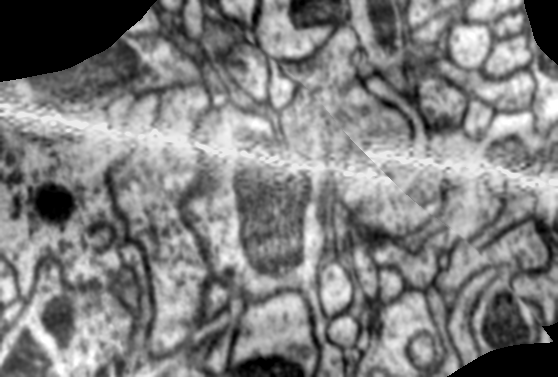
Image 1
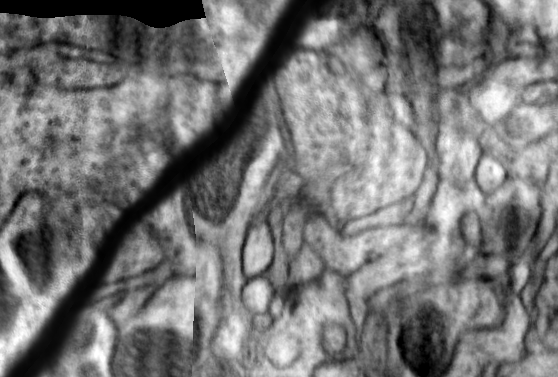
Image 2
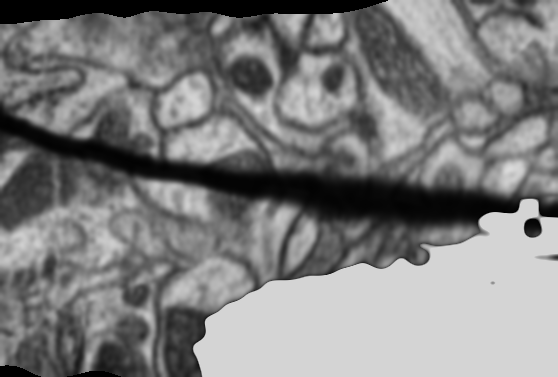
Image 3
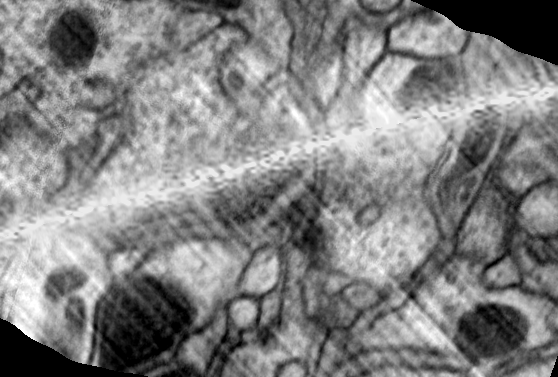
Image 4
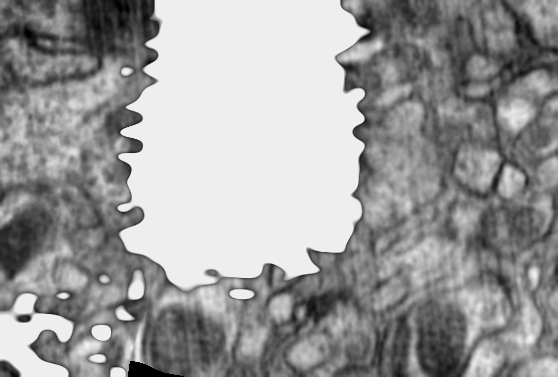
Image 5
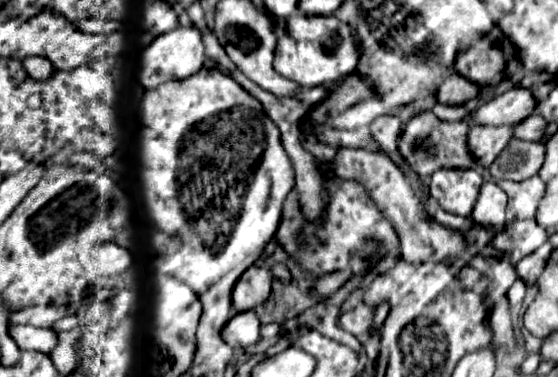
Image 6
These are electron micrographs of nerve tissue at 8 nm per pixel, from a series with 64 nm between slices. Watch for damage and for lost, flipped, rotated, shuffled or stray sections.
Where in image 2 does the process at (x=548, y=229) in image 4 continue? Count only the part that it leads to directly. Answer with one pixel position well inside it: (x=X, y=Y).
(x=492, y=100)

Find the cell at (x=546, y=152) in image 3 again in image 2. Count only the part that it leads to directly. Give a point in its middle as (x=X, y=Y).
(x=535, y=94)

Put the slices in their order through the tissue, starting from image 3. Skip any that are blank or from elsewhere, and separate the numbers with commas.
3, 6, 5, 2, 1, 4

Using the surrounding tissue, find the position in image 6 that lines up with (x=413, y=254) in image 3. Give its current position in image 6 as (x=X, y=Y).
(x=374, y=309)

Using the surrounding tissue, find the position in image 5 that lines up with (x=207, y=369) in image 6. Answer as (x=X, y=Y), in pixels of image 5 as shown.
(x=248, y=350)

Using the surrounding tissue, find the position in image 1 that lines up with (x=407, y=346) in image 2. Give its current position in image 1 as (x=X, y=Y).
(x=491, y=336)

